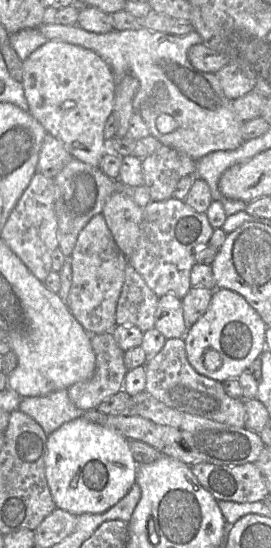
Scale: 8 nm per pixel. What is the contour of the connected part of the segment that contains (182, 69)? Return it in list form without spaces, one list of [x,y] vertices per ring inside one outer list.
[[[41,24],[38,29],[48,40],[78,45],[98,54],[111,67],[116,85],[126,75],[136,77],[140,86],[133,99],[133,111],[143,118],[149,135],[157,138],[162,145],[174,148],[197,161],[211,152],[234,150],[244,142],[241,133],[243,122],[239,120],[232,107],[233,100],[225,96],[214,73],[198,70],[188,58],[190,47],[202,43],[201,36],[195,30],[186,35],[174,35],[141,27],[99,34],[86,31],[78,25],[62,24]]]

